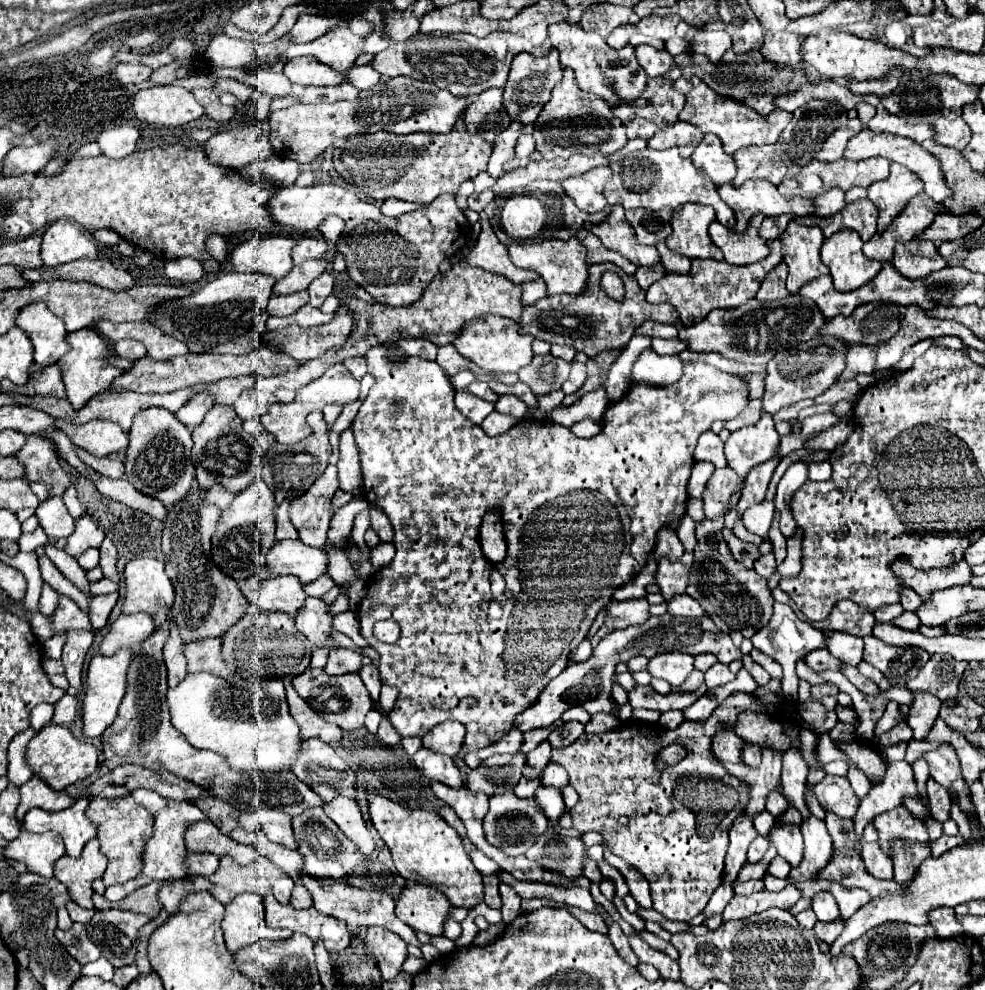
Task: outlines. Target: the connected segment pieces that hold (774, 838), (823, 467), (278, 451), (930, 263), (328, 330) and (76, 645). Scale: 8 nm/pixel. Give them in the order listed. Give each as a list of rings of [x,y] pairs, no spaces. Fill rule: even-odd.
[[[777,824],[769,832],[771,844],[777,848],[791,866],[797,866],[803,860],[803,836],[797,824]]]
[[[813,462],[809,466],[809,480],[829,480],[831,478],[831,462]]]
[[[313,412],[313,432],[305,440],[297,444],[281,444],[273,442],[263,458],[261,464],[261,478],[265,484],[273,490],[275,500],[281,502],[283,498],[293,500],[295,496],[301,496],[303,490],[307,490],[327,468],[327,460],[331,454],[331,442],[329,442],[329,426],[325,424],[321,412]]]
[[[917,236],[909,242],[895,246],[893,266],[907,278],[925,278],[931,272],[945,268],[947,262],[939,254],[935,242]]]
[[[341,306],[335,318],[327,324],[301,328],[293,324],[287,330],[287,336],[279,336],[277,332],[265,332],[267,346],[279,346],[285,354],[291,354],[297,362],[307,362],[313,358],[321,358],[327,350],[339,348],[347,342],[353,330],[353,320],[345,306]]]
[[[69,630],[67,644],[63,648],[63,666],[65,676],[71,687],[82,686],[82,670],[85,654],[93,644],[93,630]]]

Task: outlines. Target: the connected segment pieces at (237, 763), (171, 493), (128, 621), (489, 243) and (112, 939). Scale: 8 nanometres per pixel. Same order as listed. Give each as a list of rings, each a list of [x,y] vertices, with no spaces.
[[[187,674],[175,688],[167,690],[167,702],[173,726],[199,750],[221,754],[235,770],[279,770],[291,768],[299,750],[299,726],[289,714],[283,680],[249,682],[239,676],[215,678],[211,674]]]
[[[153,406],[137,412],[129,430],[129,446],[127,446],[127,458],[125,458],[125,470],[127,470],[129,482],[135,486],[135,490],[147,496],[155,496],[157,500],[163,502],[163,506],[171,506],[175,500],[181,500],[193,486],[195,466],[191,462],[191,448],[193,448],[191,430],[183,422],[179,422],[175,414],[171,414],[165,408],[153,408]]]
[[[121,614],[109,628],[109,632],[105,634],[101,646],[99,646],[99,654],[103,656],[111,656],[115,654],[119,648],[129,648],[133,654],[139,652],[141,642],[151,636],[151,632],[155,630],[151,616],[147,614]]]
[[[485,212],[479,214],[479,222],[481,222],[481,234],[479,234],[475,246],[471,248],[471,252],[465,256],[467,264],[507,276],[515,284],[523,284],[523,282],[539,278],[535,272],[521,270],[511,262],[511,258],[507,256],[505,244],[495,236]]]
[[[95,910],[95,916],[85,926],[91,942],[101,950],[101,954],[115,966],[127,966],[135,962],[135,940],[147,916],[133,914],[127,910]]]

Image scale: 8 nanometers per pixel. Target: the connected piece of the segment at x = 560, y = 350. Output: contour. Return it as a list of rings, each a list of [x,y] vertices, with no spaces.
[[[553,344],[551,346],[551,354],[557,356],[557,358],[561,358],[561,360],[565,360],[565,362],[573,362],[577,350],[573,346],[557,346],[557,344]]]

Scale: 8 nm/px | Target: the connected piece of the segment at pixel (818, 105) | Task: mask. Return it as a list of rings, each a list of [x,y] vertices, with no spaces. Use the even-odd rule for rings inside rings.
[[[813,100],[807,102],[807,106],[803,106],[807,110],[801,110],[795,118],[801,118],[799,124],[801,128],[789,128],[775,144],[765,144],[765,146],[755,146],[755,148],[743,148],[735,154],[737,158],[737,166],[739,166],[739,174],[735,178],[735,184],[741,186],[745,180],[749,178],[765,178],[773,184],[781,184],[785,178],[785,172],[791,164],[807,164],[811,162],[811,158],[815,156],[815,152],[819,152],[821,144],[827,140],[827,136],[831,132],[835,132],[837,128],[841,128],[847,122],[847,110],[843,106],[839,106],[837,102],[825,102],[825,100]]]

